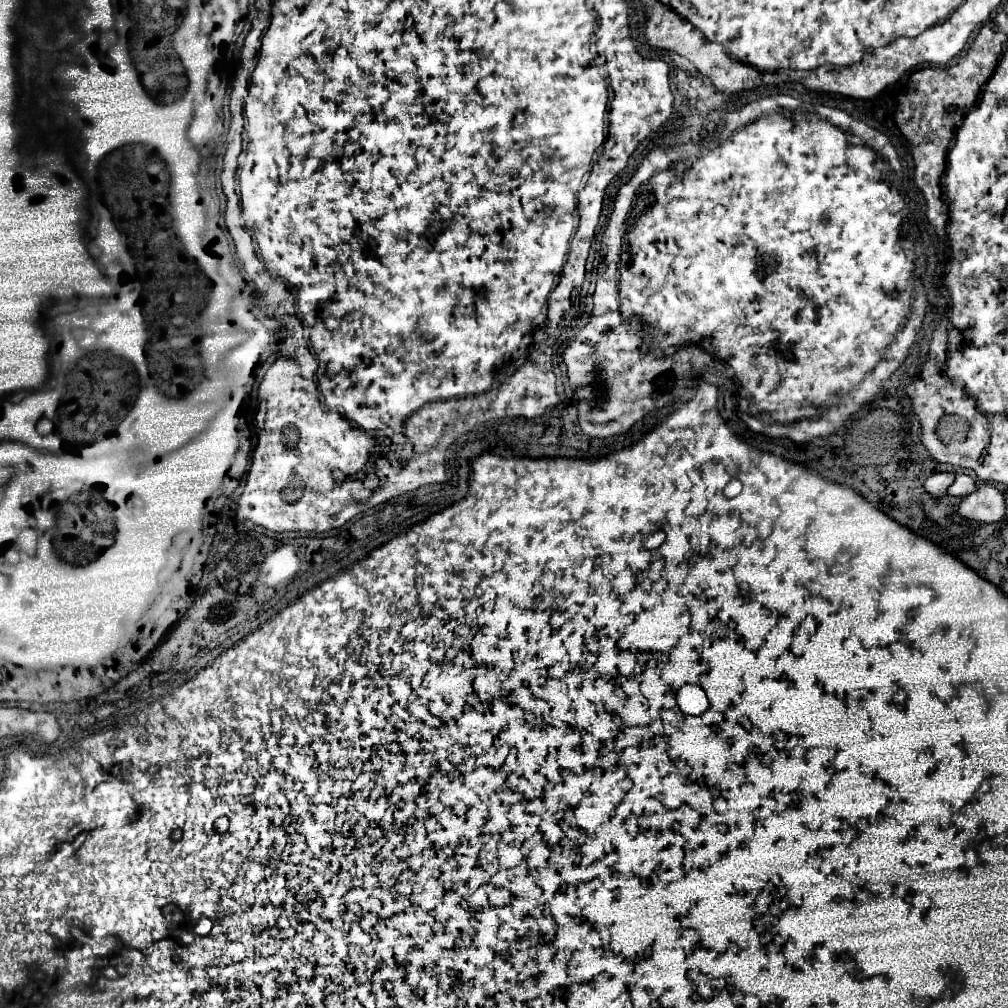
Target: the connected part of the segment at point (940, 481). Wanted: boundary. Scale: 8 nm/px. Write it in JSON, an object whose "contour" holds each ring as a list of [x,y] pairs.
{"contour":[[[938,472],[938,474],[932,474],[932,476],[924,482],[924,488],[926,488],[926,492],[928,492],[930,496],[942,498],[952,482],[954,482],[954,474],[952,474],[952,472]]]}

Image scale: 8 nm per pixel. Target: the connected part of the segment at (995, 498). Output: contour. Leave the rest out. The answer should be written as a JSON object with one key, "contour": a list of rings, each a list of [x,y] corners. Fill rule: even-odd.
{"contour":[[[980,484],[958,506],[958,514],[962,518],[978,520],[978,522],[984,522],[984,524],[1002,520],[1004,512],[1006,512],[1004,498],[992,484]]]}

